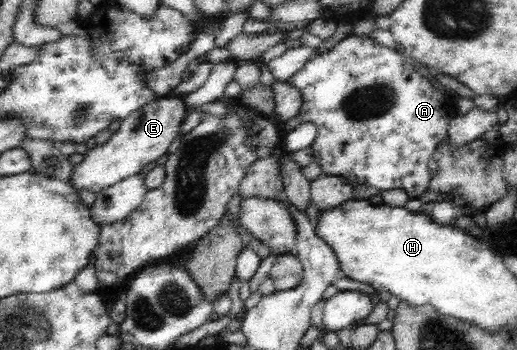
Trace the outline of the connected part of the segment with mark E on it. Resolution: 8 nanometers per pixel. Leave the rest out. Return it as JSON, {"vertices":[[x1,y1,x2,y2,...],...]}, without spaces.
{"vertices":[[165,96,152,100,151,103,144,104,143,107,133,111,131,115,126,116,120,122,119,129,112,134,112,137,104,145,96,145,84,153,85,160,73,168,68,182,77,191,83,190,83,188,90,190,92,198,94,198,101,190,105,190,105,188,109,188,109,186,113,186,125,178,139,174,139,171,146,165,157,161,163,154,166,154,169,144,178,135,179,127,187,116,185,107,186,103,180,97]]}

